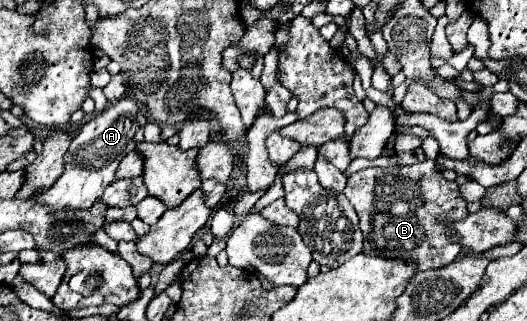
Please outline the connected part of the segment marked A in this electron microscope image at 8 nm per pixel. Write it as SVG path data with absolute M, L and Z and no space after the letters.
M120 98L114 104L110 104L104 112L92 116L76 134L72 140L68 152L64 154L66 170L64 174L54 182L54 186L36 198L40 204L52 208L52 212L58 212L60 208L90 208L104 192L108 184L114 182L116 170L120 160L136 150L138 142L144 142L144 126L148 122L148 116L140 110L140 106L132 98Z

